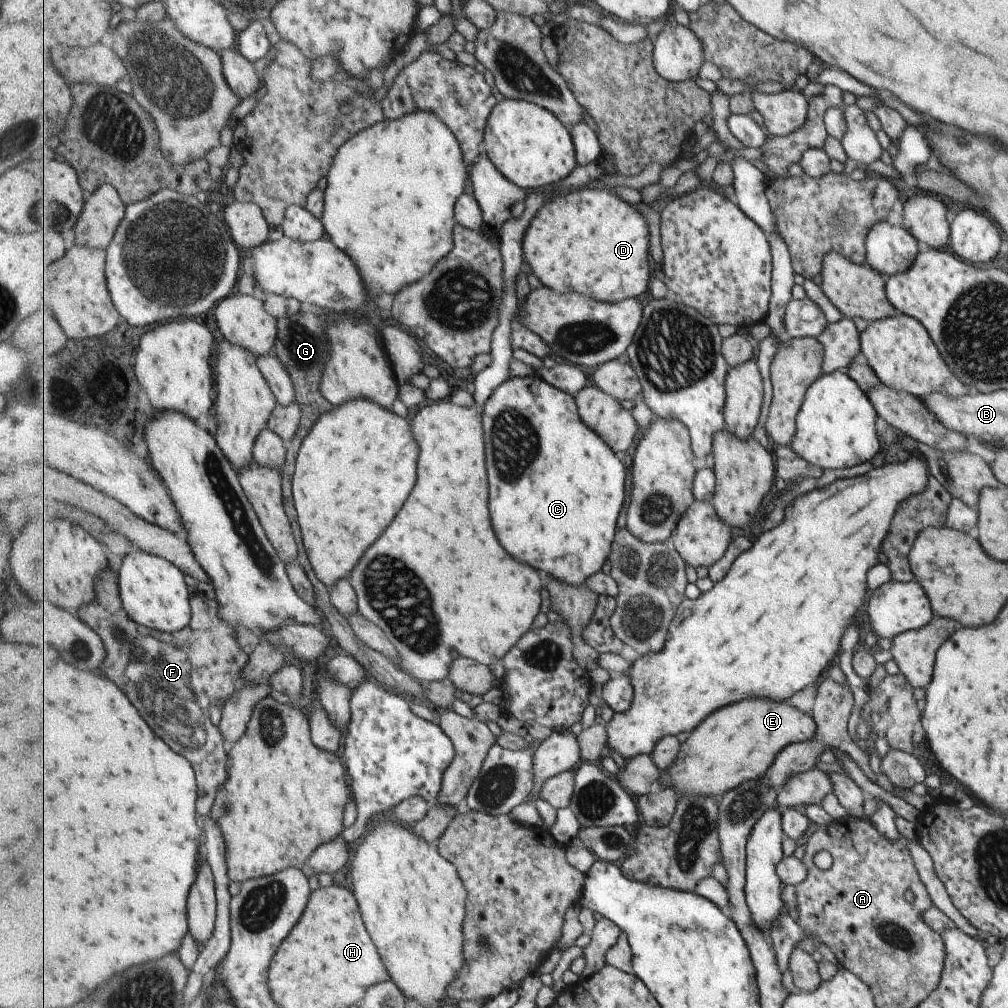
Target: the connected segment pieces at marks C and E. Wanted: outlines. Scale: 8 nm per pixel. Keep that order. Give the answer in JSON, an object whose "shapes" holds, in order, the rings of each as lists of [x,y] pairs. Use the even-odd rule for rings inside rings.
{"shapes":[[[[541,376],[513,378],[501,384],[485,404],[485,440],[487,440],[487,466],[489,466],[489,482],[491,482],[491,514],[493,514],[493,526],[497,526],[497,536],[501,538],[501,544],[513,558],[531,564],[537,570],[543,570],[548,576],[566,583],[567,585],[583,585],[590,577],[601,572],[603,564],[609,561],[612,554],[612,545],[619,524],[619,514],[625,508],[627,498],[627,468],[615,454],[615,450],[604,438],[601,438],[595,430],[591,430],[588,424],[583,422],[576,398],[571,394],[552,386]]],[[[769,698],[737,702],[717,710],[682,744],[677,763],[666,771],[670,782],[663,787],[679,788],[678,800],[687,793],[723,796],[745,782],[764,777],[788,745],[810,740],[815,730],[812,716],[801,713],[789,702]]]]}

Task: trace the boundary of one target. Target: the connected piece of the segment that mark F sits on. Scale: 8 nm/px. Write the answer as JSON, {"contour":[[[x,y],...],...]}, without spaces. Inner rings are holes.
{"contour":[[[110,567],[96,578],[97,601],[105,608],[105,612],[101,612],[99,634],[105,638],[108,651],[108,658],[99,666],[99,672],[115,682],[123,694],[129,694],[131,704],[143,718],[149,718],[160,738],[192,763],[199,792],[198,814],[211,817],[219,790],[228,782],[228,746],[221,726],[213,722],[213,706],[223,708],[237,692],[250,656],[241,648],[241,638],[237,638],[235,626],[221,617],[220,603],[213,594],[193,594],[192,622],[186,629],[170,634],[146,628],[127,615],[120,598],[119,582],[119,572]]]}

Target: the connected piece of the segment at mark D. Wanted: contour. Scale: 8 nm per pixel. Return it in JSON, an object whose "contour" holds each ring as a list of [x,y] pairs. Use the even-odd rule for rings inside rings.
{"contour":[[[583,188],[567,196],[555,196],[553,202],[547,202],[528,227],[523,246],[524,261],[531,266],[542,285],[557,293],[569,292],[571,286],[571,290],[579,292],[581,288],[583,294],[601,301],[617,302],[631,296],[637,298],[647,292],[651,282],[651,228],[645,217],[633,204],[621,200],[608,189]]]}

